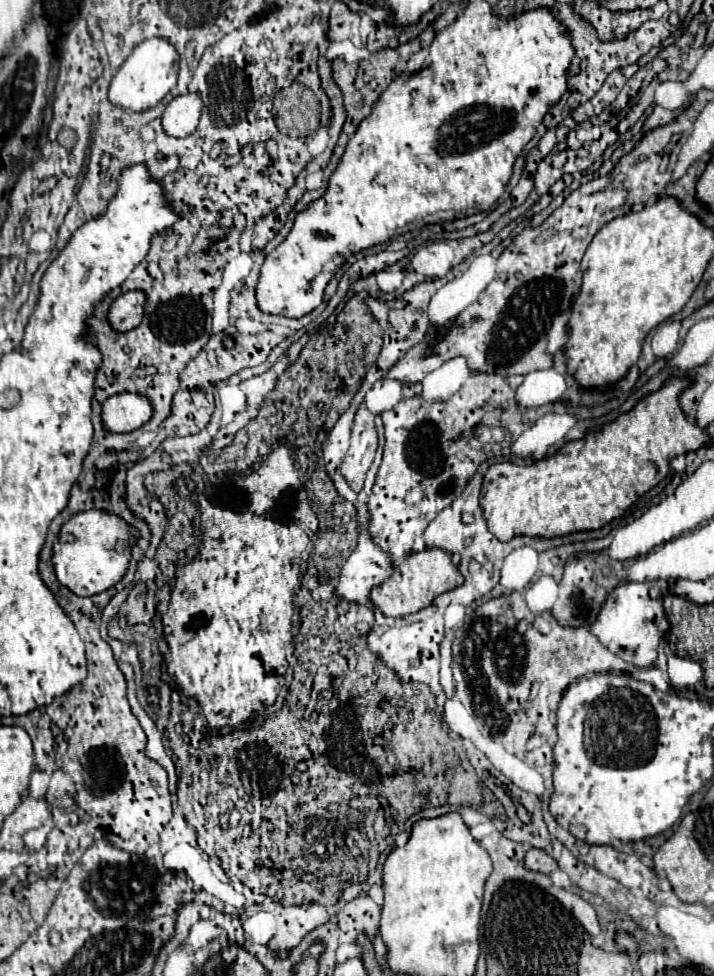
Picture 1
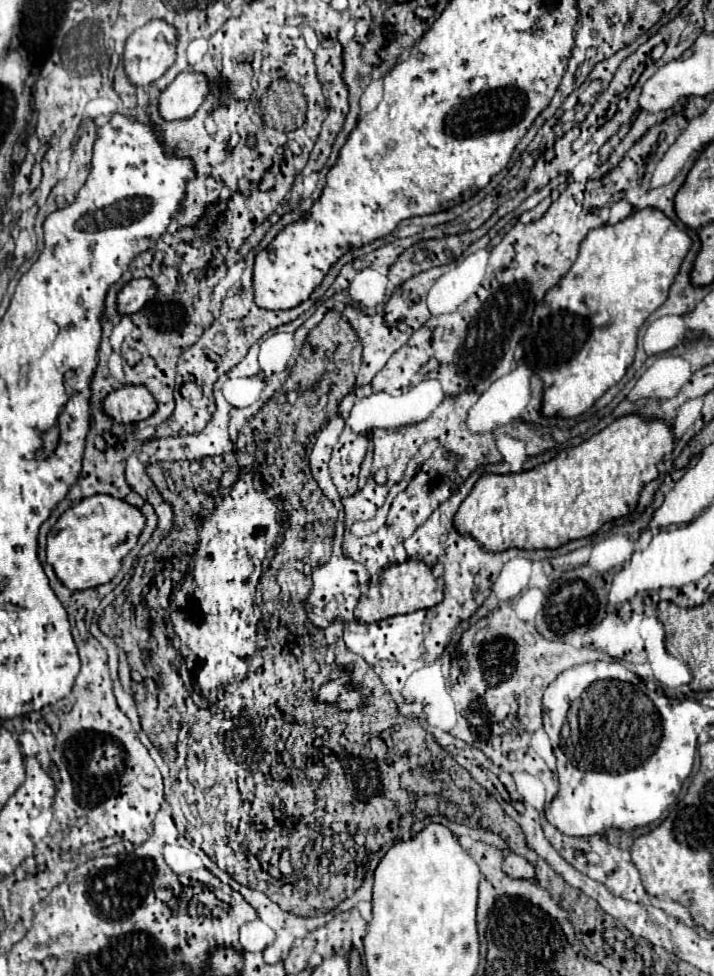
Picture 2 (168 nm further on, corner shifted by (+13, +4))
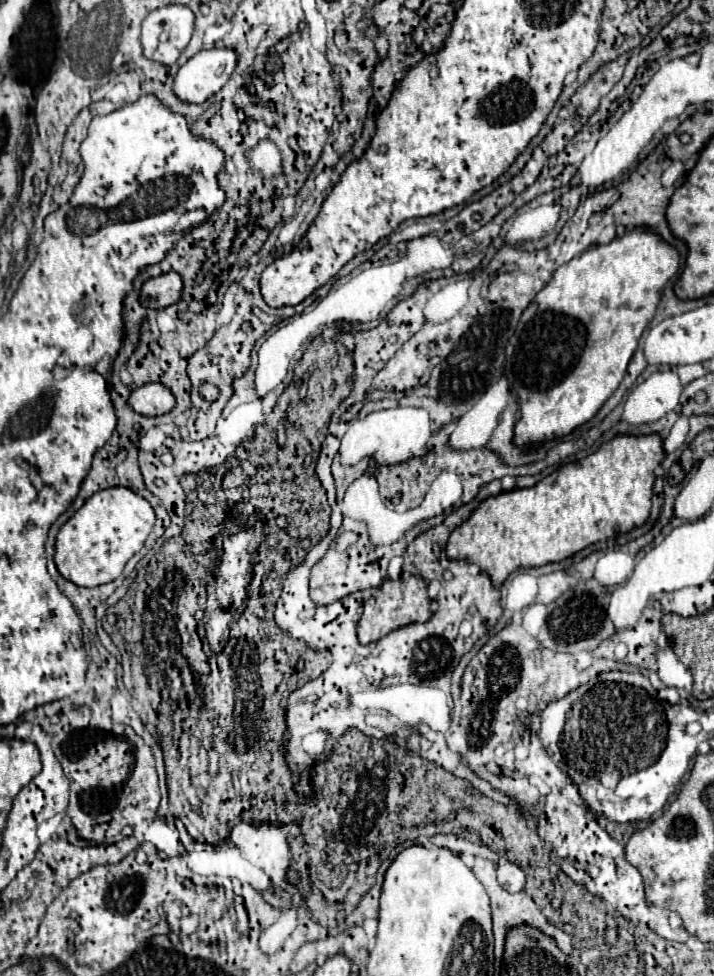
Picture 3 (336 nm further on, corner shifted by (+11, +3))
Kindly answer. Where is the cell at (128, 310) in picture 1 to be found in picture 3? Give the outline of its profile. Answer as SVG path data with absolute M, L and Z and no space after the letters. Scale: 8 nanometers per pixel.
M175 272L161 274L157 278L149 278L139 292L139 300L145 308L165 308L171 306L179 300L179 290L181 290L181 278Z

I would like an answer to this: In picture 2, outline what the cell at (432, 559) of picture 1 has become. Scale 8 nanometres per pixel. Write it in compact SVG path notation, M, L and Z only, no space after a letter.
M409 559L401 565L391 565L381 573L381 579L370 589L369 594L359 599L355 607L355 617L361 623L377 623L393 615L405 615L419 609L429 609L443 599L443 591L439 589L437 579L433 577L431 567L427 567L423 561Z

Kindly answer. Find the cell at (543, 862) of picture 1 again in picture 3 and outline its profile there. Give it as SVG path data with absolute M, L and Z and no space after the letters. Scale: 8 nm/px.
M505 862L497 868L497 882L507 890L507 892L519 892L525 888L525 872L515 864L515 862Z

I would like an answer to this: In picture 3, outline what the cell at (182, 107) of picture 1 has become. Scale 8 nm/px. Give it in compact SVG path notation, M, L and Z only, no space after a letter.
M201 50L189 58L177 72L173 92L181 102L203 104L217 94L229 80L237 62L233 50Z

